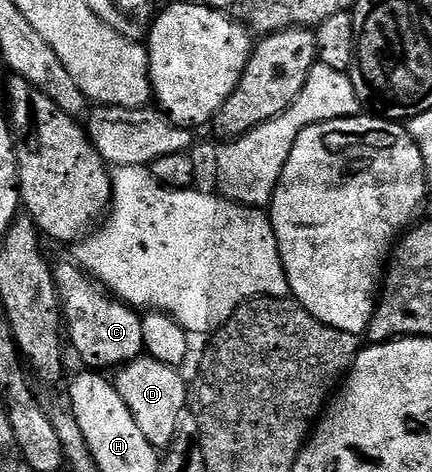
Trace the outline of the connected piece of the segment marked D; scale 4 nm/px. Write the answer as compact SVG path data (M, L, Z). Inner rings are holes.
M144 355L122 366L113 377L115 389L121 399L125 399L129 411L133 411L133 419L137 419L137 427L141 427L145 439L149 439L149 443L153 443L153 447L160 451L171 448L179 433L179 424L189 409L187 385L179 373L182 372L176 366Z

